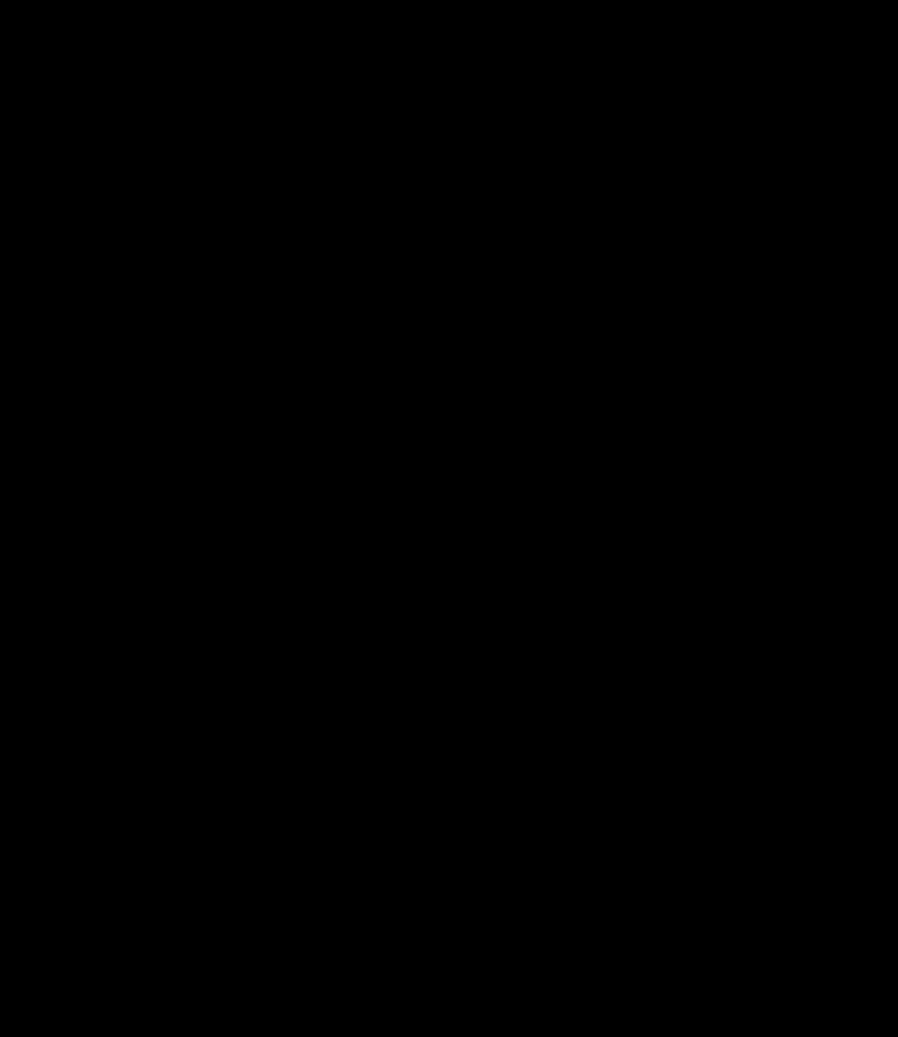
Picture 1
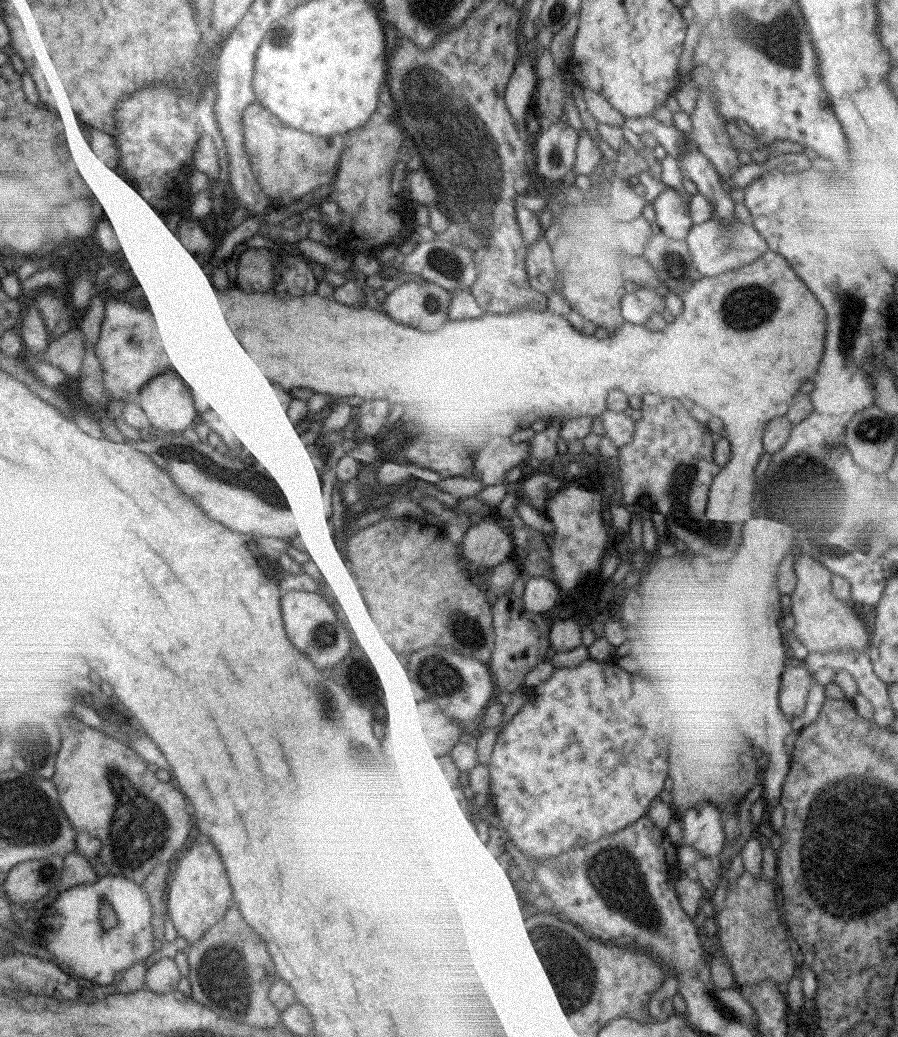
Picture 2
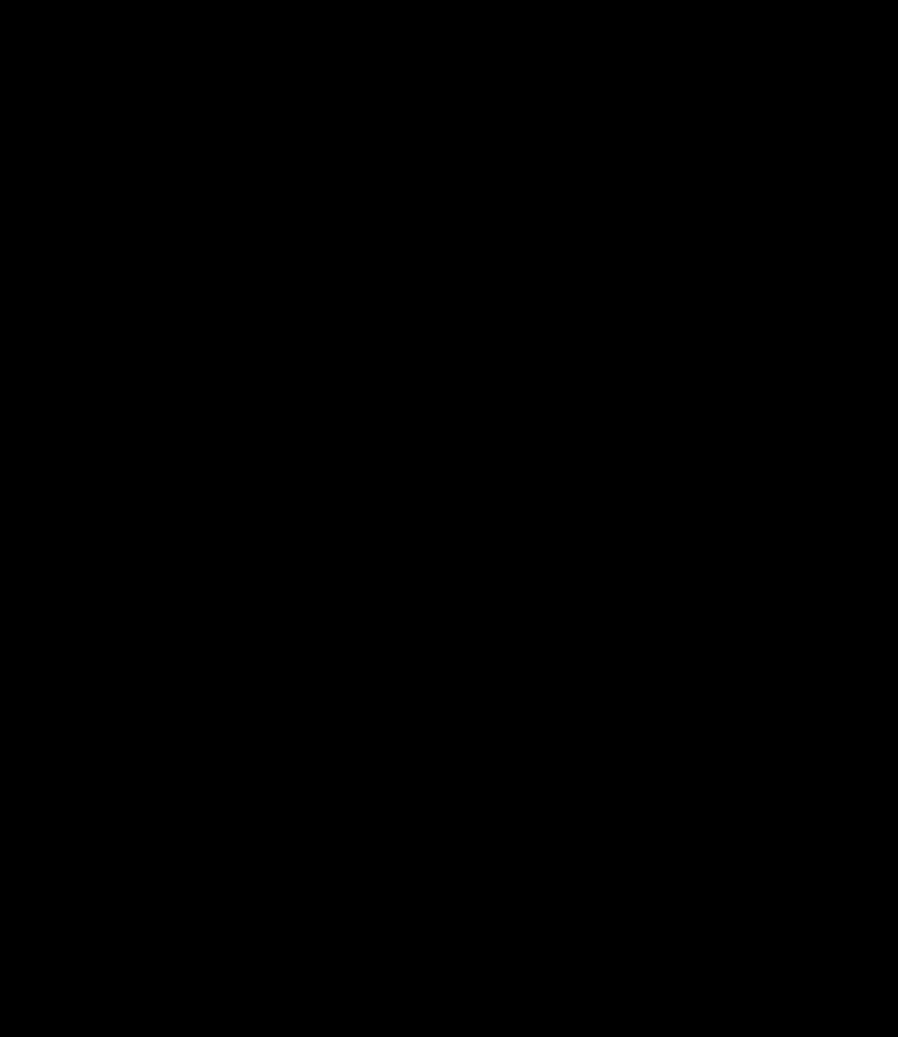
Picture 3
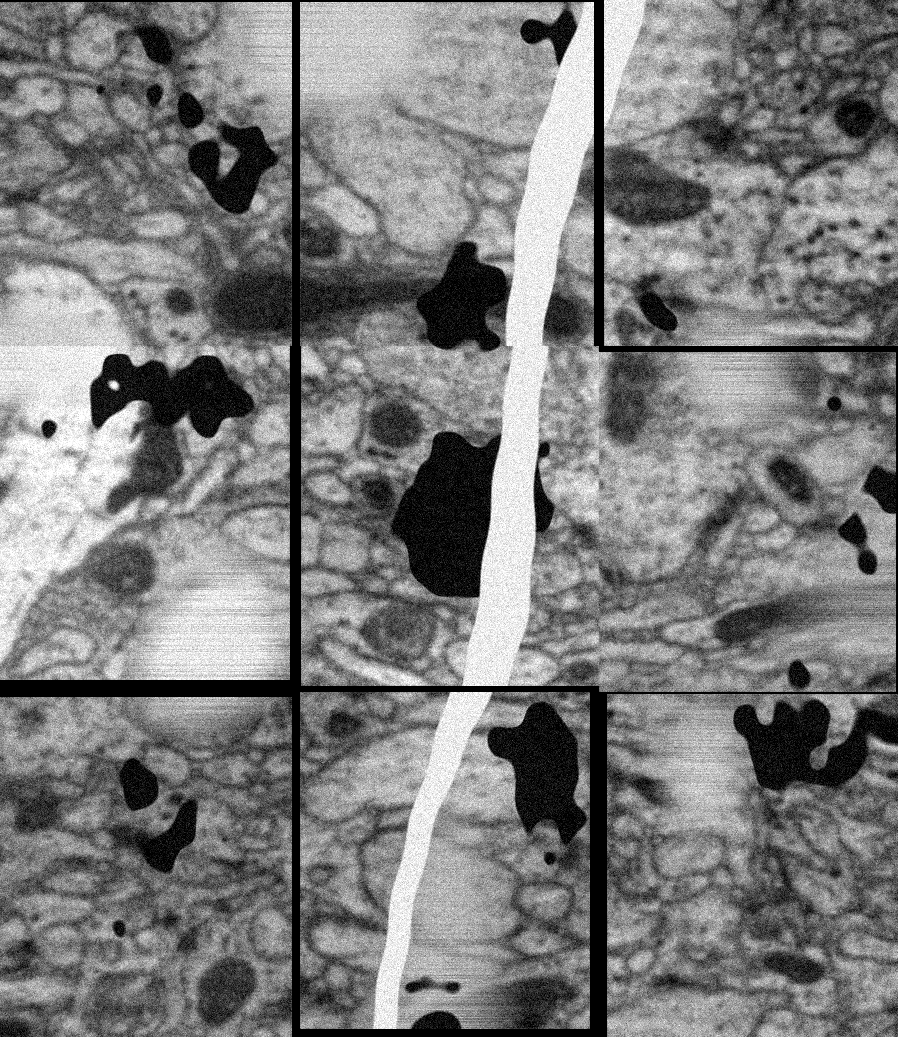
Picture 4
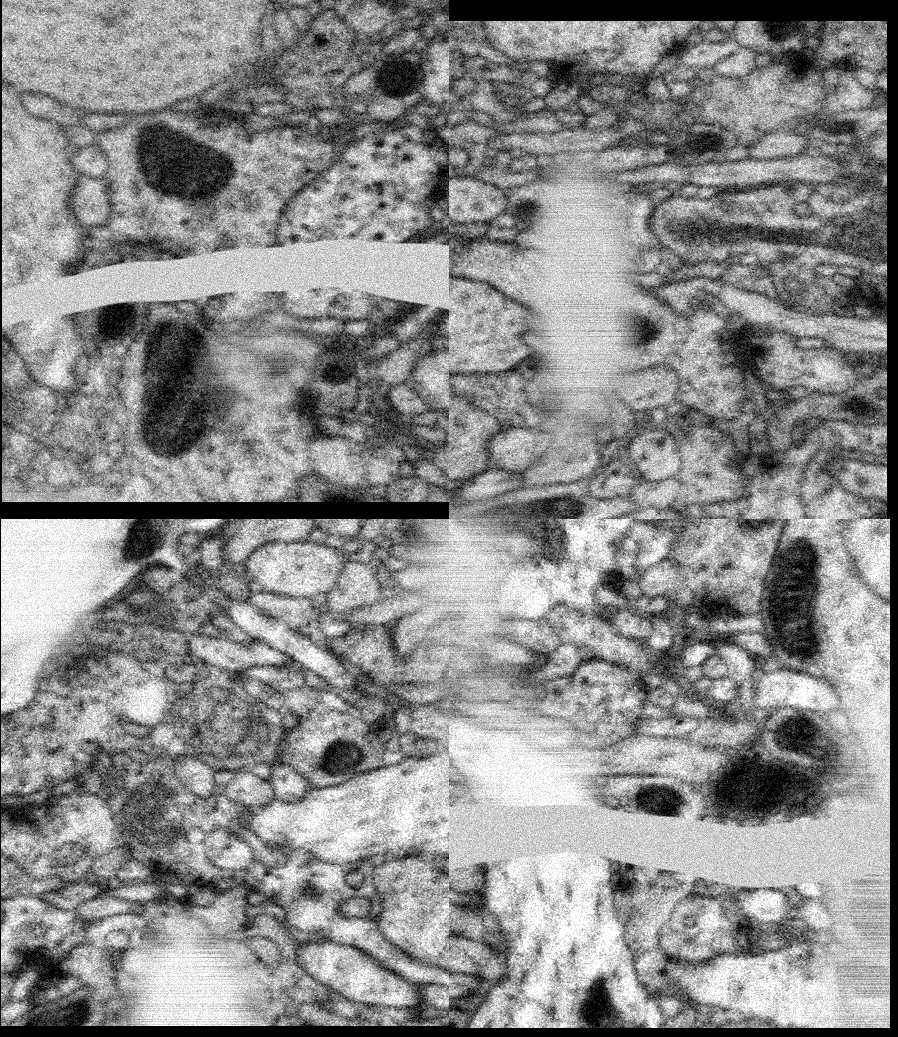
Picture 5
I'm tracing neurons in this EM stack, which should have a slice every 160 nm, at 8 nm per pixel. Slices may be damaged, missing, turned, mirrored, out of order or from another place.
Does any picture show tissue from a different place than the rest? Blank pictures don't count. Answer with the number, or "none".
2

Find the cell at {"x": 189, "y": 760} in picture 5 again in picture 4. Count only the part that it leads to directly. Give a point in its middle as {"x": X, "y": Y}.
{"x": 165, "y": 762}

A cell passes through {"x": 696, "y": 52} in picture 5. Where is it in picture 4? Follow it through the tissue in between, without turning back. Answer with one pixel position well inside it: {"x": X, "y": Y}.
{"x": 763, "y": 518}

